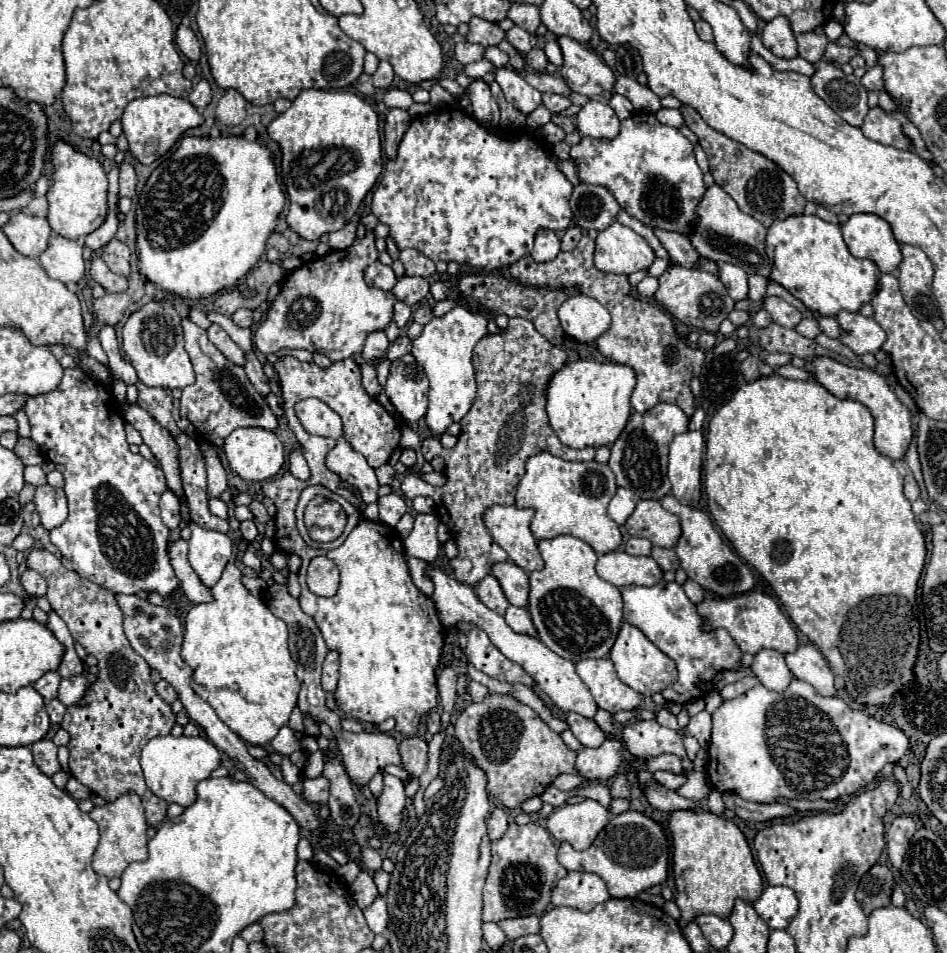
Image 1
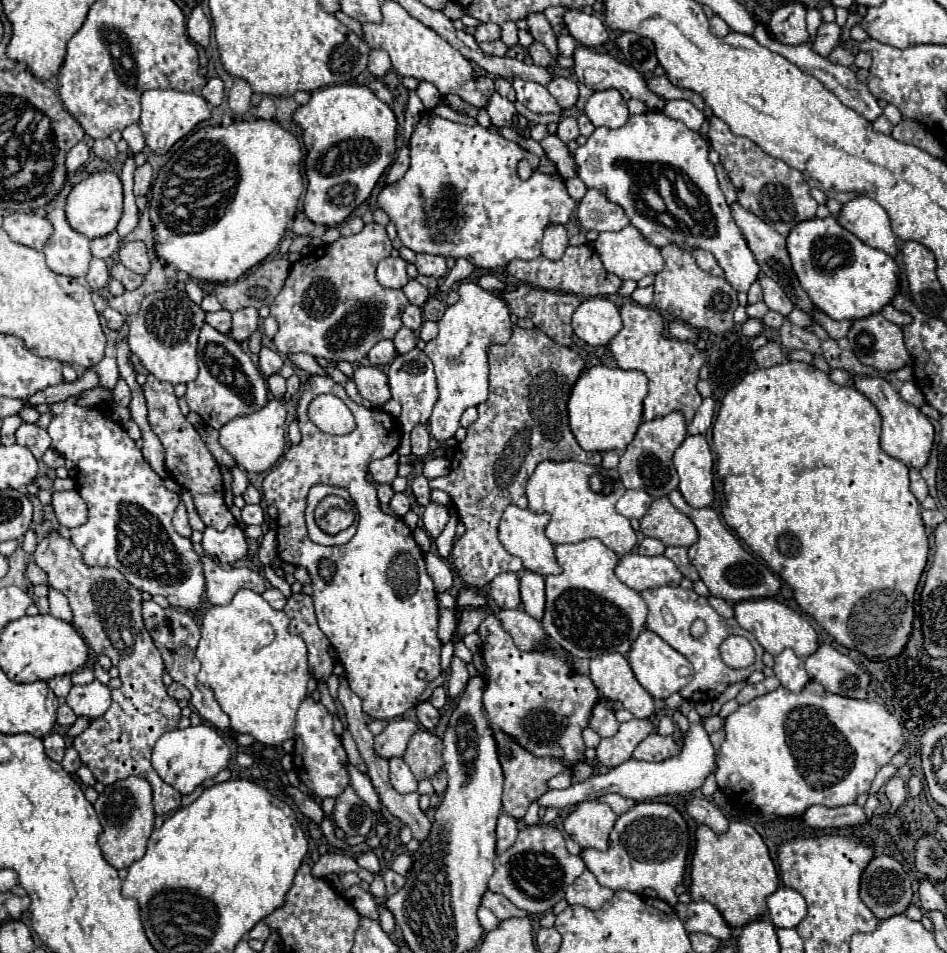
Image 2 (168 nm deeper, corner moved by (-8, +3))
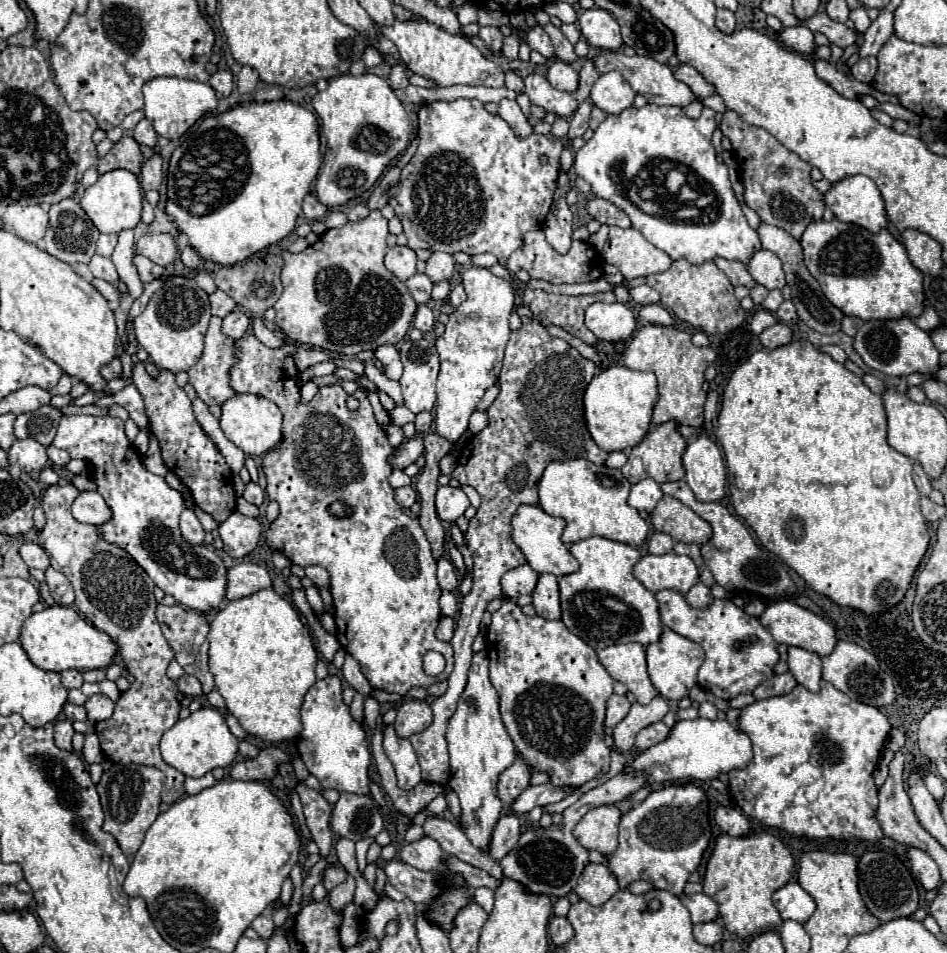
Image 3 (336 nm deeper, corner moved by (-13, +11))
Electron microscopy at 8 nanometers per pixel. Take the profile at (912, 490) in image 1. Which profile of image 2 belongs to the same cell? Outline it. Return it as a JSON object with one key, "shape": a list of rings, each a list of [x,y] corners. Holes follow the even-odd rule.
{"shape":[[[911,469],[909,477],[911,477],[911,493],[915,495],[915,499],[919,503],[923,503],[925,497],[927,497],[927,483],[923,481],[923,477],[921,477],[921,473],[917,469]]]}

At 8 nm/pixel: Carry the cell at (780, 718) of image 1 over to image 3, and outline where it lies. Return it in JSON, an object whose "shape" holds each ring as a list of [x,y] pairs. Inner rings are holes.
{"shape":[[[828,681],[822,683],[818,693],[810,693],[806,687],[796,685],[786,695],[776,695],[746,705],[740,711],[738,729],[750,737],[754,757],[744,769],[732,769],[728,779],[736,805],[748,817],[756,817],[764,825],[778,827],[794,835],[806,835],[810,839],[838,837],[880,841],[884,837],[874,819],[878,787],[872,773],[880,761],[892,725],[878,707],[850,699]]]}

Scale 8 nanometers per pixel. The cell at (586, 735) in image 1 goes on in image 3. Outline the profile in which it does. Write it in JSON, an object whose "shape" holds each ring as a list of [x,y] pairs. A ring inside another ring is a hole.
{"shape":[[[612,695],[610,699],[608,699],[608,705],[606,705],[606,719],[604,719],[604,725],[606,727],[614,727],[614,725],[618,725],[624,717],[626,717],[626,713],[630,711],[630,699],[628,697],[620,697],[620,695]]]}

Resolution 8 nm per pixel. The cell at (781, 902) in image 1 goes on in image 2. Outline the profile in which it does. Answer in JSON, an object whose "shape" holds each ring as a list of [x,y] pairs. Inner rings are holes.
{"shape":[[[779,887],[767,897],[767,913],[775,927],[797,927],[807,915],[805,899],[789,887]]]}

